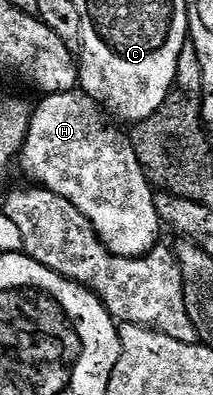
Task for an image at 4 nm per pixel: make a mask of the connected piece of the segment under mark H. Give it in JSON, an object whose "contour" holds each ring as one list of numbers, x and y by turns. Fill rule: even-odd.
{"contour":[[82,90,62,91,59,95,49,95,38,101,39,107,37,103,31,112,31,124,21,152,23,171,31,178,30,182,65,197,65,201,74,205,91,222,99,240,115,255,137,259,153,250,160,242,161,230,157,209,154,208,156,192,141,169,141,161,137,161,130,138,111,127,112,120,103,108]]}

